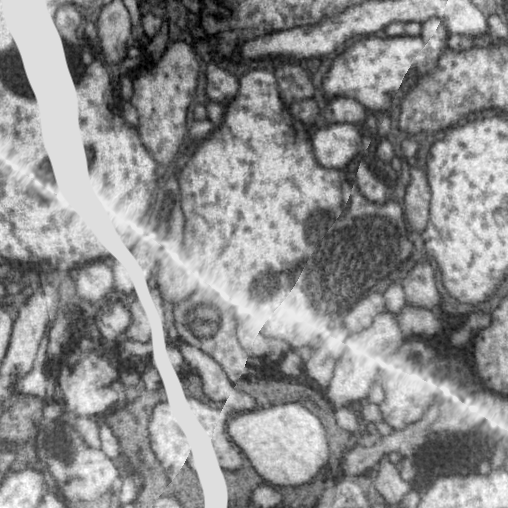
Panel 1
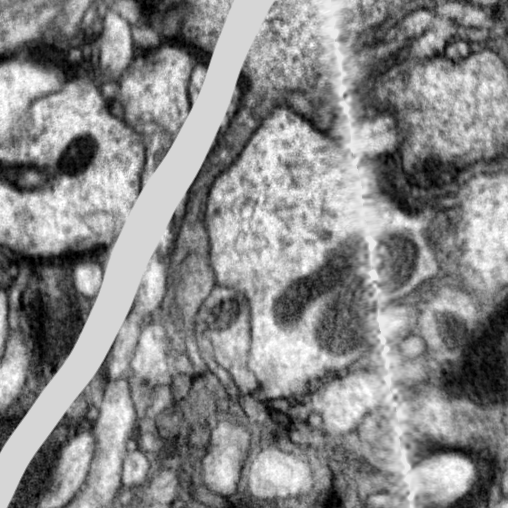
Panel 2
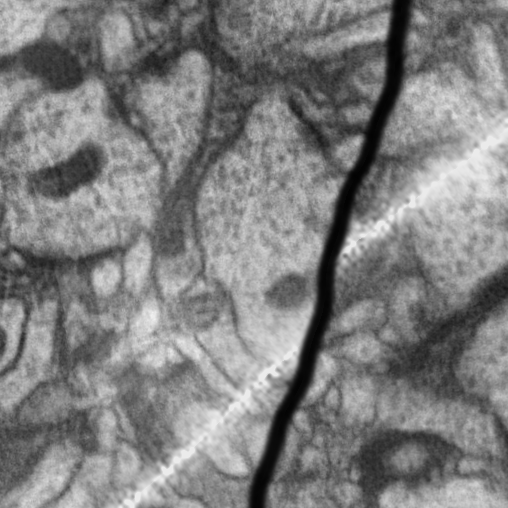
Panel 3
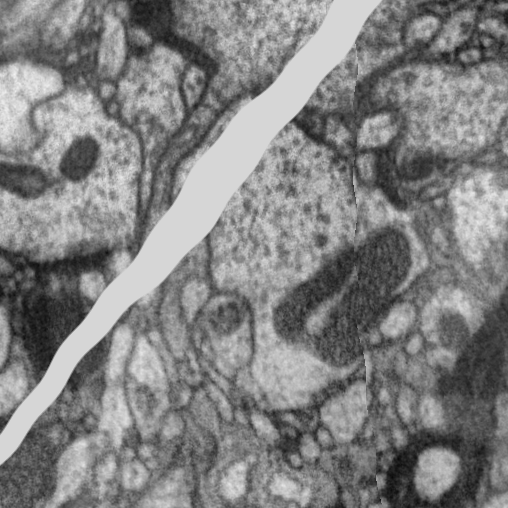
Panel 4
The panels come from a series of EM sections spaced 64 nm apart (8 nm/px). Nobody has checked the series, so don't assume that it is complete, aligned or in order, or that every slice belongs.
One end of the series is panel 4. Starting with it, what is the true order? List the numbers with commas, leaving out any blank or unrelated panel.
4, 2, 3, 1

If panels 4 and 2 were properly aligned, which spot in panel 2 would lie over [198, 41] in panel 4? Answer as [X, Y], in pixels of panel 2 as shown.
[205, 44]

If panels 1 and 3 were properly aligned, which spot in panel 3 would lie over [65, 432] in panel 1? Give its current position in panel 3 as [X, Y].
[88, 420]

